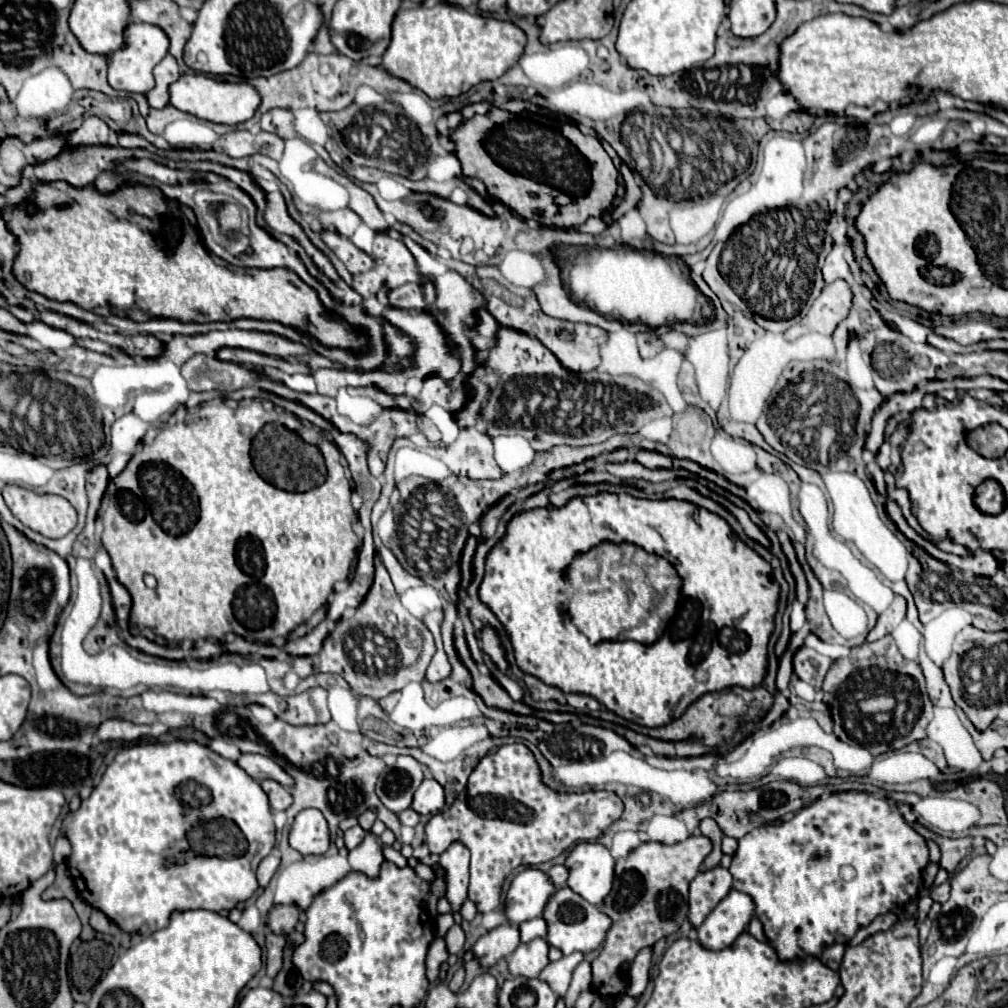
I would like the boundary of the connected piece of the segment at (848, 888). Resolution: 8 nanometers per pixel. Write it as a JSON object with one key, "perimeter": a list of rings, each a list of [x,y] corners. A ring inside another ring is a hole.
{"perimeter":[[[835,792],[835,794],[829,794],[825,798],[819,798],[817,802],[809,804],[807,808],[799,810],[789,822],[783,822],[783,824],[765,824],[765,826],[759,826],[755,830],[751,830],[749,834],[745,834],[741,840],[739,840],[739,848],[737,852],[733,854],[733,862],[731,862],[731,876],[733,876],[733,888],[743,892],[743,894],[749,894],[753,898],[753,904],[755,904],[755,918],[761,920],[763,924],[763,932],[769,940],[771,946],[775,946],[775,952],[779,954],[779,958],[807,958],[807,954],[811,954],[811,958],[821,958],[823,950],[827,948],[827,944],[849,944],[851,938],[857,934],[859,928],[865,928],[869,926],[879,914],[887,914],[887,912],[899,912],[903,910],[909,902],[913,902],[917,896],[919,896],[919,890],[921,890],[921,874],[925,870],[925,866],[929,864],[929,848],[927,848],[927,840],[923,836],[919,836],[905,820],[903,816],[899,814],[899,808],[895,804],[895,800],[891,798],[877,798],[877,796],[871,796],[867,792]],[[841,866],[853,866],[855,868],[855,878],[845,882],[841,876],[839,876],[839,868]]]}

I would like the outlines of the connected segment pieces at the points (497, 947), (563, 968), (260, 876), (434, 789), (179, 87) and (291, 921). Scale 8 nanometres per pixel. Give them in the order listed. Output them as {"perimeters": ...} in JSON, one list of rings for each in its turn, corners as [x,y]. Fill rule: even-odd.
{"perimeters":[[[[501,924],[475,942],[473,954],[475,954],[475,960],[479,960],[483,968],[491,968],[501,958],[507,958],[517,946],[519,946],[517,926]]],[[[575,952],[575,954],[563,956],[563,958],[557,960],[557,962],[549,962],[549,964],[543,968],[543,972],[539,974],[539,980],[547,982],[557,996],[563,996],[563,994],[567,992],[569,982],[571,982],[571,974],[573,974],[575,966],[577,966],[581,960],[583,960],[583,954],[581,954],[581,952]]],[[[269,854],[267,858],[261,860],[261,864],[259,864],[259,868],[257,868],[257,882],[259,882],[263,888],[269,884],[269,880],[271,880],[271,876],[275,874],[277,866],[279,866],[279,858],[277,858],[277,856],[271,856],[271,854]]],[[[423,780],[421,786],[417,788],[415,796],[413,796],[413,802],[411,802],[411,808],[421,814],[421,816],[427,816],[427,814],[435,814],[443,808],[445,804],[445,796],[443,796],[443,788],[439,786],[439,782],[435,780]]],[[[183,74],[169,86],[169,104],[181,112],[217,124],[241,124],[259,108],[259,94],[251,84],[231,84],[205,74]]],[[[273,906],[269,910],[267,924],[275,934],[287,936],[289,932],[293,932],[297,920],[299,920],[299,910],[295,906]]]]}

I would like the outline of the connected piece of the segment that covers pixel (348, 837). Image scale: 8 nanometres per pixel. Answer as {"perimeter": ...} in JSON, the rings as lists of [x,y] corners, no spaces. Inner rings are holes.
{"perimeter":[[[353,826],[353,828],[349,828],[349,830],[343,834],[343,840],[345,840],[347,850],[359,846],[361,840],[363,840],[363,836],[365,836],[365,830],[363,830],[361,826]]]}

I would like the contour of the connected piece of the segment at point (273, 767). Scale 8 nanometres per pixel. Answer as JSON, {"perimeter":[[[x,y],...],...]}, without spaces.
{"perimeter":[[[241,754],[237,764],[253,778],[253,780],[265,780],[271,778],[279,784],[283,784],[285,788],[289,788],[293,784],[291,776],[285,774],[285,770],[281,766],[277,766],[271,758],[263,756],[263,754]]]}

